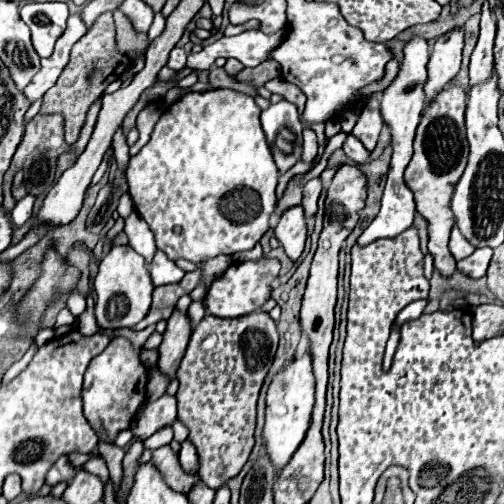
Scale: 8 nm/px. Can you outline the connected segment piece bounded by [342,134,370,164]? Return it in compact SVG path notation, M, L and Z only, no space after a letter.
M348 134L342 150L344 150L346 156L348 156L352 162L356 162L356 164L364 164L364 162L368 160L368 156L370 156L368 150L362 146L362 142L360 142L358 138L354 138L352 134Z

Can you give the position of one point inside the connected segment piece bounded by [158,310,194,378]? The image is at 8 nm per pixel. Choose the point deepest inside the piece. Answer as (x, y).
(179, 330)

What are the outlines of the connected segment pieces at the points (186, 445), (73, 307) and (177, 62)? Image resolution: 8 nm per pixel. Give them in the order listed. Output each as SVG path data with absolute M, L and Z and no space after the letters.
M184 440L182 442L182 448L180 448L180 464L186 468L186 470L196 470L198 468L198 454L196 454L196 448L190 440Z
M72 290L66 300L66 308L72 312L74 318L78 318L86 310L86 296L82 296L78 290Z
M176 46L176 48L170 52L170 58L168 58L168 64L166 64L166 66L172 68L172 70L182 70L184 64L186 64L186 52L184 52L184 48Z

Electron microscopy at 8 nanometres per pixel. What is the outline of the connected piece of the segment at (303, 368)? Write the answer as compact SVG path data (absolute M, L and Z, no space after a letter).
M306 350L300 358L292 360L288 366L278 370L266 394L266 426L262 438L276 470L282 470L288 464L288 460L304 440L304 434L312 418L312 406L314 406L314 374L312 374L312 356L310 350Z

